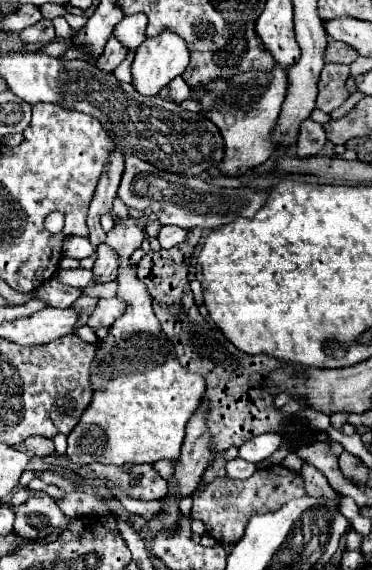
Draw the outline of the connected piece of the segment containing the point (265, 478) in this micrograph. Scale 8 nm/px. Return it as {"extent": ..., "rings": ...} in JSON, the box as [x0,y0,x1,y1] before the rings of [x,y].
{"extent":[190,465,306,545],"rings":[[[272,465],[272,467],[258,469],[252,477],[248,477],[244,481],[220,477],[216,481],[208,483],[204,491],[196,491],[192,495],[194,505],[192,505],[190,517],[200,519],[206,527],[206,533],[210,537],[214,537],[216,541],[220,541],[224,545],[238,543],[240,537],[244,535],[246,523],[252,515],[268,513],[268,511],[272,511],[272,507],[280,509],[290,499],[304,497],[304,495],[306,495],[306,489],[304,489],[304,479],[300,473],[294,473],[294,471],[286,469],[284,465]]]}

